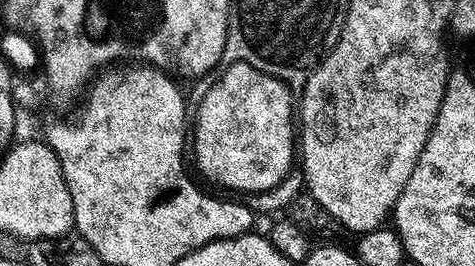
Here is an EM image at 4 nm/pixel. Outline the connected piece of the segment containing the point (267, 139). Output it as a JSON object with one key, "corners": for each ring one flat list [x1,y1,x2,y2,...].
{"corners":[[247,62,229,64,226,69,206,90,197,108,195,130,191,132,191,150,195,152,198,170,207,181,244,194,266,192,289,175,295,162,295,100,289,97,289,85]]}

